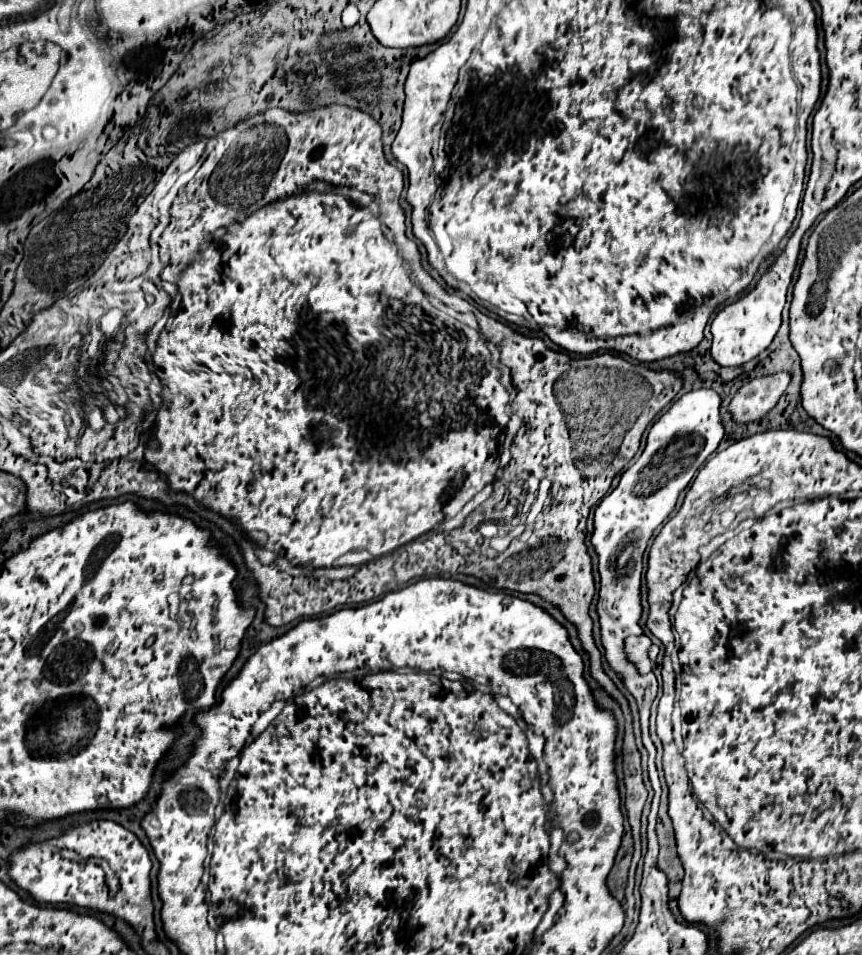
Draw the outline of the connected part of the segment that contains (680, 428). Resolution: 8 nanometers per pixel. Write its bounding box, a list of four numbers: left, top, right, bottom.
[592,390,724,764]

